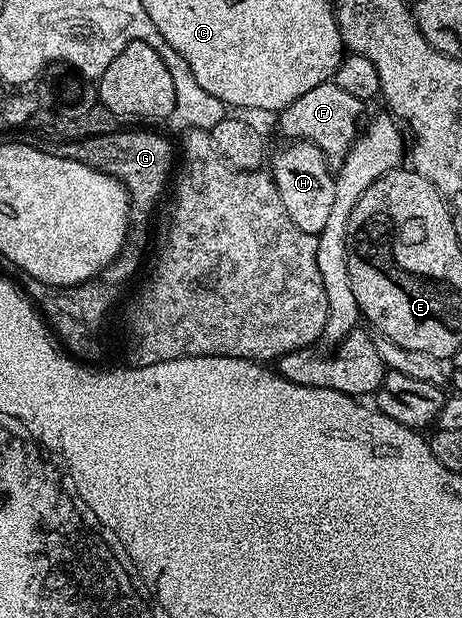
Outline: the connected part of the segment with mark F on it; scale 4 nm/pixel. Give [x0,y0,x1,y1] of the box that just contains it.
[276,80,363,172]

